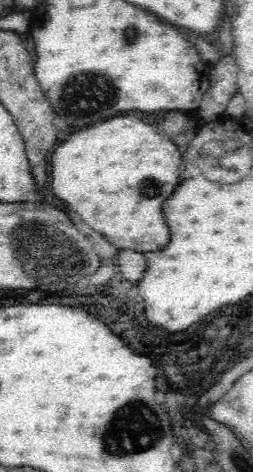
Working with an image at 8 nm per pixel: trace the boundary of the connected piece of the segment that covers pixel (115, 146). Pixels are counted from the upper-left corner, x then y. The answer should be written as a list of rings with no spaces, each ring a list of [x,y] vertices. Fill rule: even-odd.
[[[117,116],[69,136],[53,152],[51,186],[57,198],[67,202],[93,232],[101,234],[115,248],[133,248],[137,252],[151,252],[151,250],[163,250],[163,246],[167,246],[171,238],[169,228],[163,222],[161,206],[173,194],[175,186],[179,186],[179,168],[181,168],[181,154],[173,142],[165,140],[153,130],[153,126],[133,116]]]

